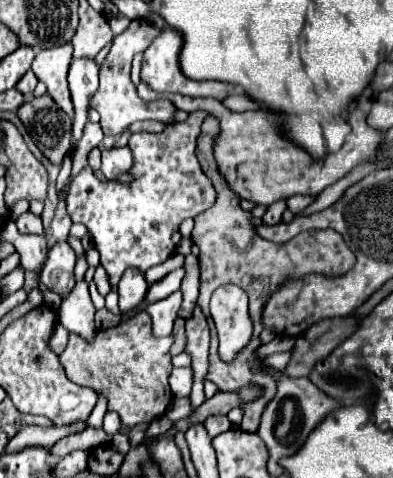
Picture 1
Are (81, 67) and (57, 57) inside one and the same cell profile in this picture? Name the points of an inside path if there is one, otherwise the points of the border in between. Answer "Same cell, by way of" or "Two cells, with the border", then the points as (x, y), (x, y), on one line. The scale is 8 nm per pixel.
Two cells, with the border (72, 122), (75, 121), (75, 110), (73, 107), (72, 95), (70, 94), (69, 84), (67, 81), (67, 75), (73, 57)

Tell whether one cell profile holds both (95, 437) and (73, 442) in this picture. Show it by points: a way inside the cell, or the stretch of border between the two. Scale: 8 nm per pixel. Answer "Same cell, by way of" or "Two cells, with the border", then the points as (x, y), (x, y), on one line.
Same cell, by way of (84, 442)

